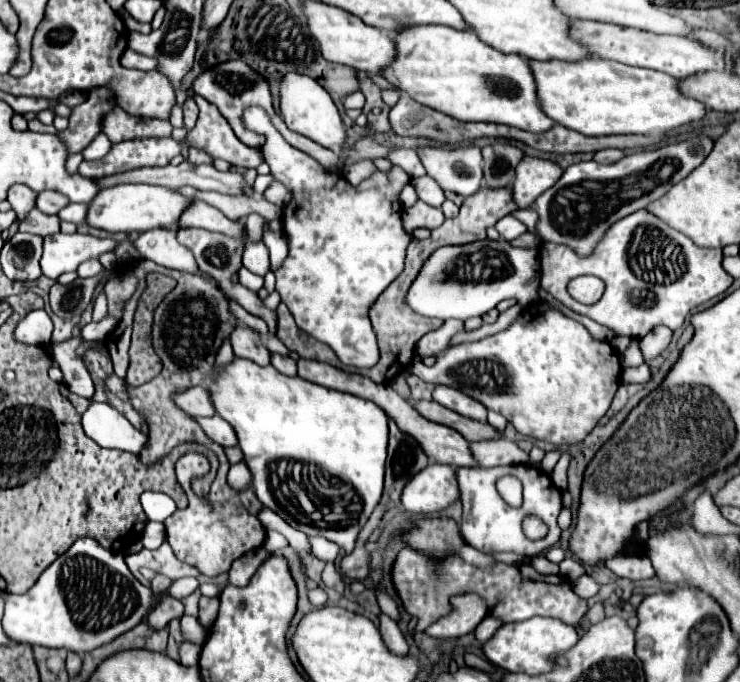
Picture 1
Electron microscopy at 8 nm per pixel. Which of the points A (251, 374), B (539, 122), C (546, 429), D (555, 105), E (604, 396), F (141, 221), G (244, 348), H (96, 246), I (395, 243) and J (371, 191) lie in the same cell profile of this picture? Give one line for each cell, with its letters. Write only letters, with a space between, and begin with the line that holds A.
A
B
C E
D
F
G
H
I J

